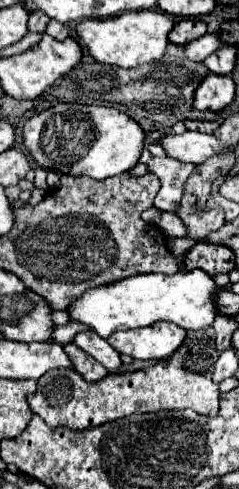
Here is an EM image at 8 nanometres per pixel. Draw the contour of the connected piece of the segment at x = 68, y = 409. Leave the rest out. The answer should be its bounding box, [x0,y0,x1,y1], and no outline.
[29,330,219,430]

